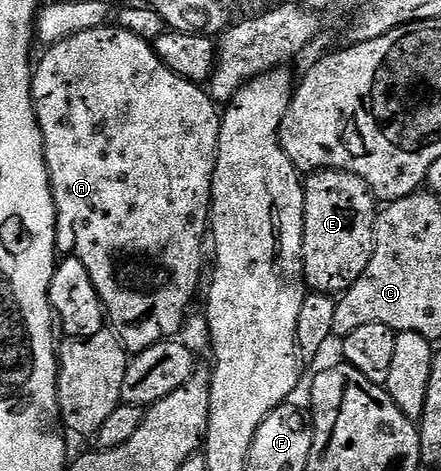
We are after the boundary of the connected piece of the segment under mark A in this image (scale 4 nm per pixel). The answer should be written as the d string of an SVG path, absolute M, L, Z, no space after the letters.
M121 27L110 28L80 31L60 43L49 46L39 61L37 58L32 69L32 99L44 139L44 155L58 216L59 250L72 250L73 256L78 257L80 263L84 263L84 267L88 267L88 275L92 275L92 283L100 295L102 308L105 309L110 324L122 340L127 354L133 355L178 335L186 321L186 312L198 293L198 280L202 277L202 236L205 233L207 236L210 225L210 192L218 154L222 113L214 98L201 84L184 79L167 67L158 57L158 52L154 50L151 42Z

